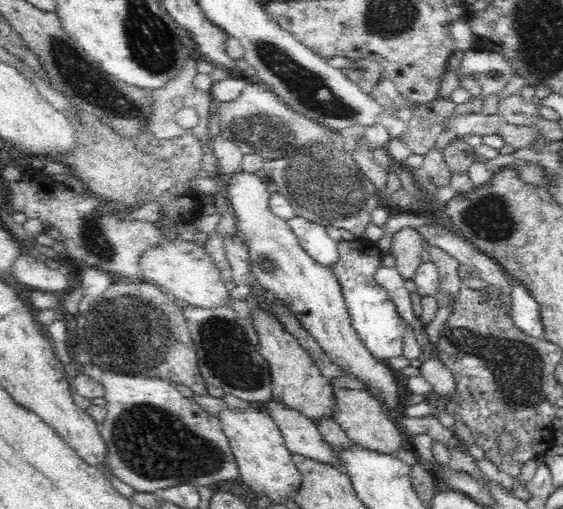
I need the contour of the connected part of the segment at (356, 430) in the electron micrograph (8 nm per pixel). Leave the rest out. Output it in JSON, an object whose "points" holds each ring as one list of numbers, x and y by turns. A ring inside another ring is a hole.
{"points":[[335,389,335,413,334,420,345,430,347,436,361,447,367,447,369,451,384,452,385,455,397,454,399,449,410,448,407,440,403,438,399,426,388,419,385,411,382,411,381,403,373,399,372,395,355,389]]}

